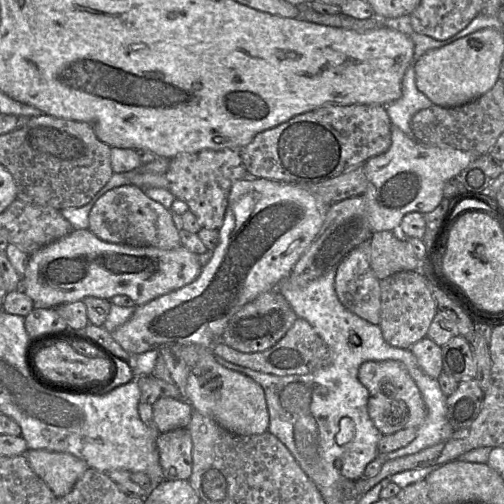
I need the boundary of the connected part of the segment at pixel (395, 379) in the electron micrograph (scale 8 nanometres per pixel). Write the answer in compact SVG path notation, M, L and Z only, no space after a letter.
M365 361L358 369L358 379L369 392L367 411L382 435L411 427L418 428L425 420L427 410L420 390L400 361Z

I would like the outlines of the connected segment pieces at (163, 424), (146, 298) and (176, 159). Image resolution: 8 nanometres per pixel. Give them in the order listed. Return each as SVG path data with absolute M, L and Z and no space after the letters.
M158 398L152 405L153 419L160 433L176 428L187 428L193 407L180 398Z
M74 229L67 236L30 255L25 274L21 278L21 287L17 291L29 296L33 300L34 308L54 308L61 304L81 301L89 296L110 300L117 295L130 297L137 307L192 283L199 276L202 267L199 254L190 252L183 246L171 250L134 247L105 242L89 229Z
M227 148L178 154L170 159L165 176L168 190L176 199L187 204L202 228L219 230L223 225L231 186L248 176L248 173L239 151Z

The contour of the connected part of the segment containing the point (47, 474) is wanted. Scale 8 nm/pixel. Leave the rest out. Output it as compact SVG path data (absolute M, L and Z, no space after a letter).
M29 450L25 453L31 469L52 490L56 497L67 495L88 464L69 453L47 450Z

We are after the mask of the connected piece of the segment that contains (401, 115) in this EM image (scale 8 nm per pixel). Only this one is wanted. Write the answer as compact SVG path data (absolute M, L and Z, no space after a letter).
M414 63L411 64L402 82L402 96L386 106L392 125L405 134L411 135L411 119L420 110L434 105L416 86Z

